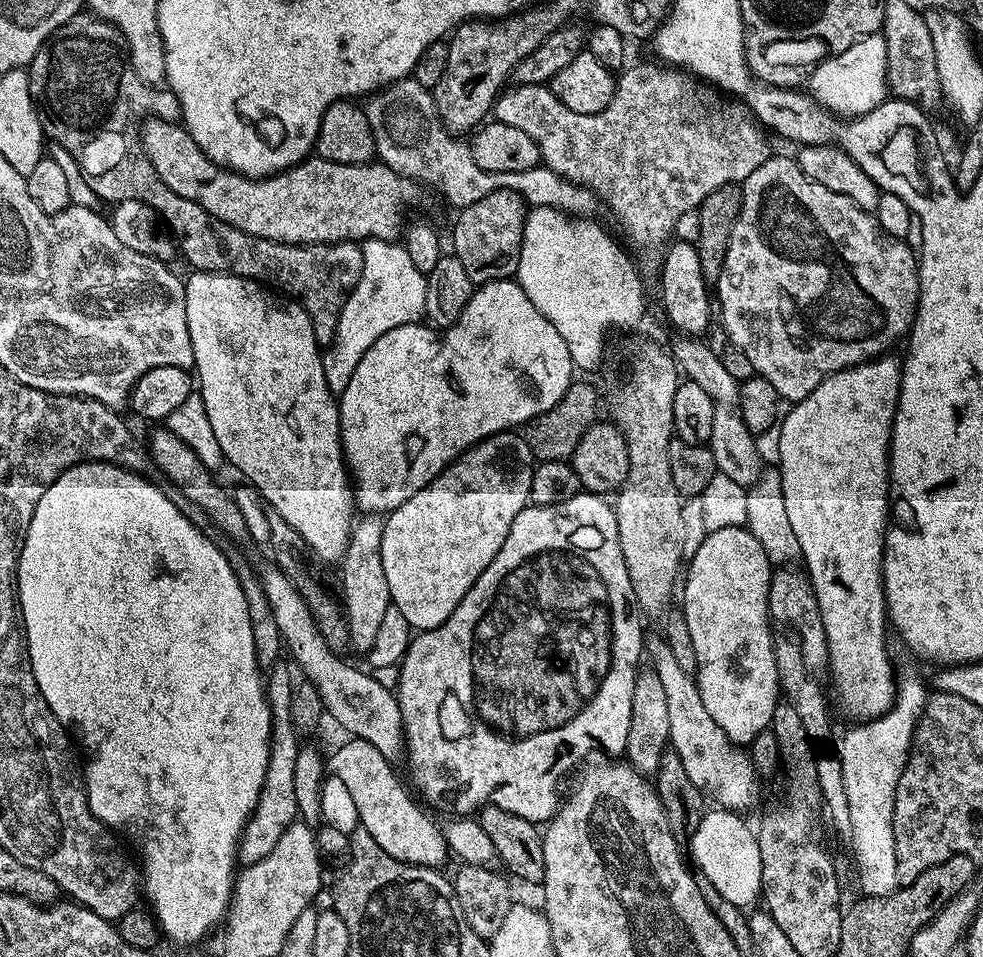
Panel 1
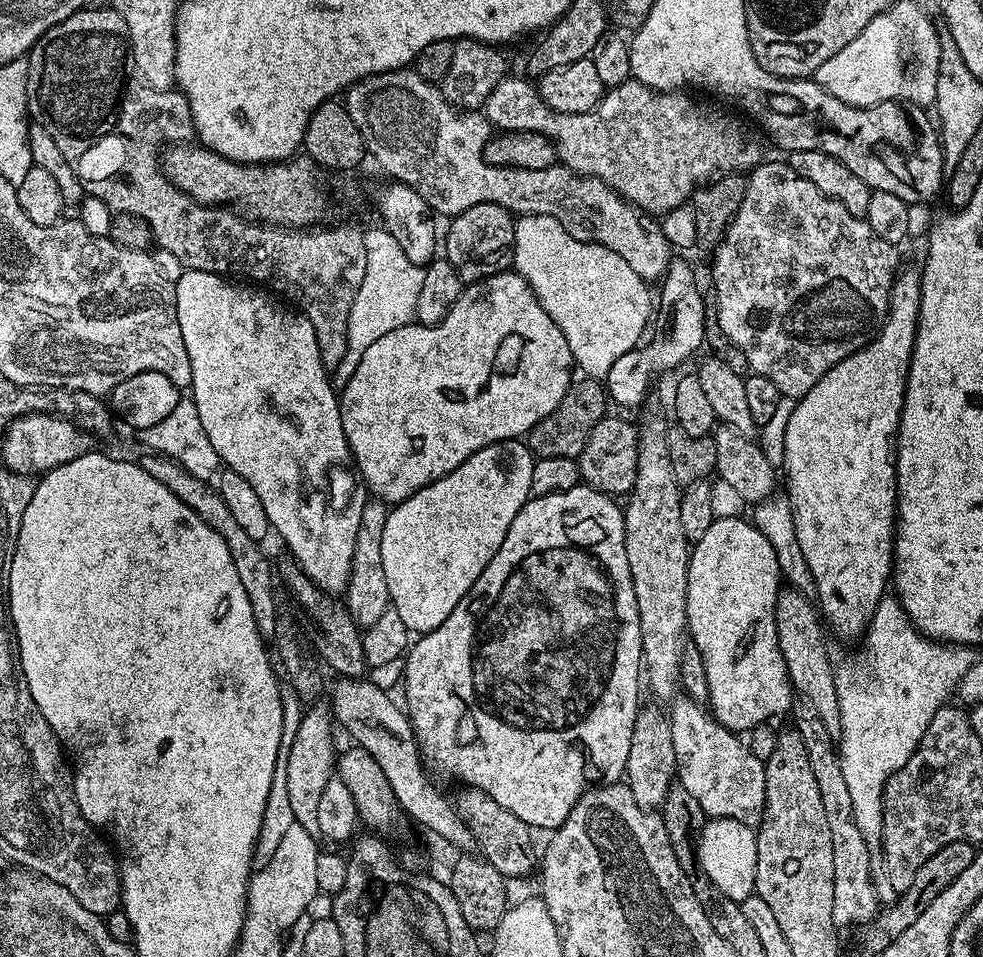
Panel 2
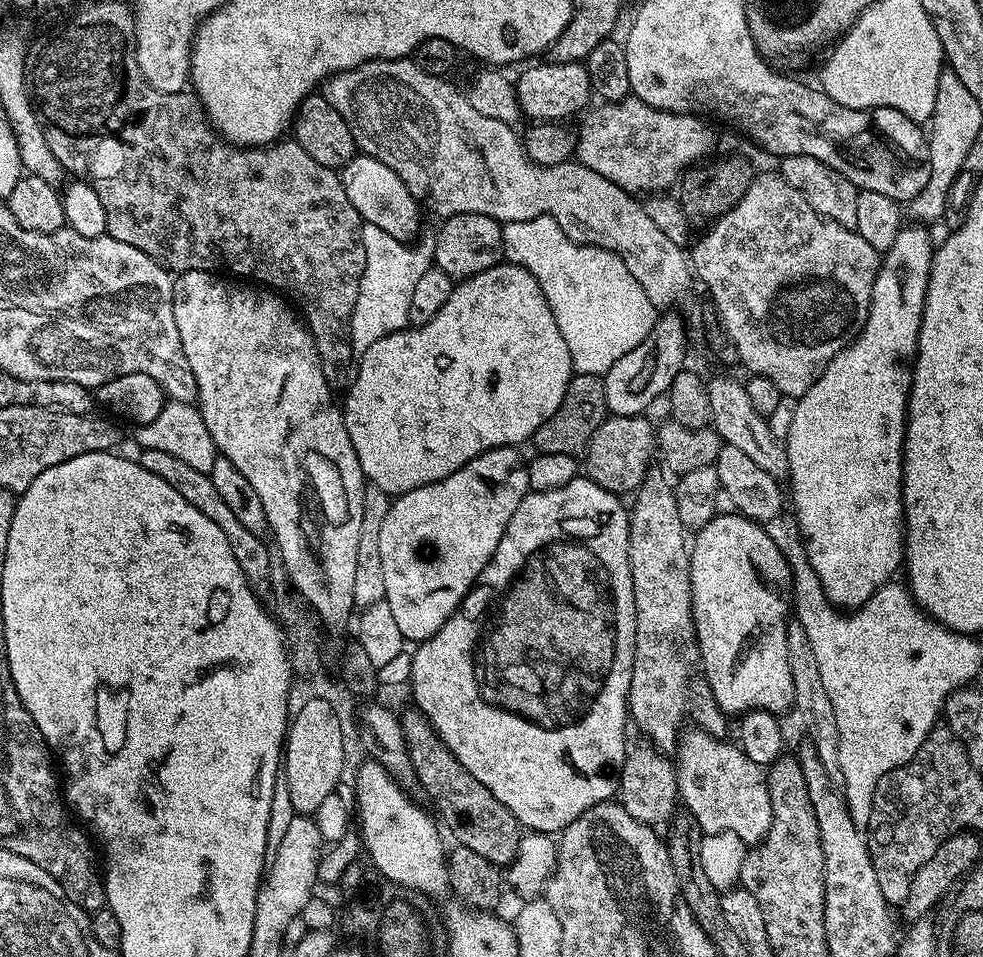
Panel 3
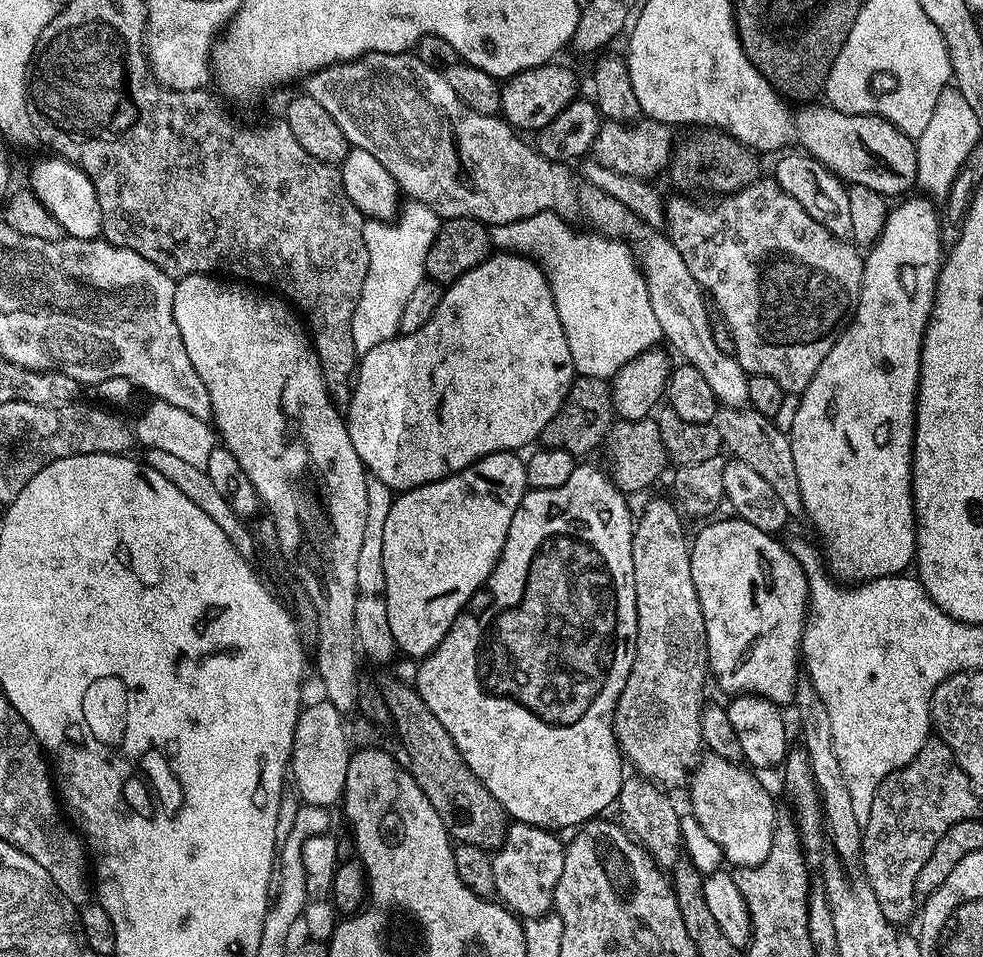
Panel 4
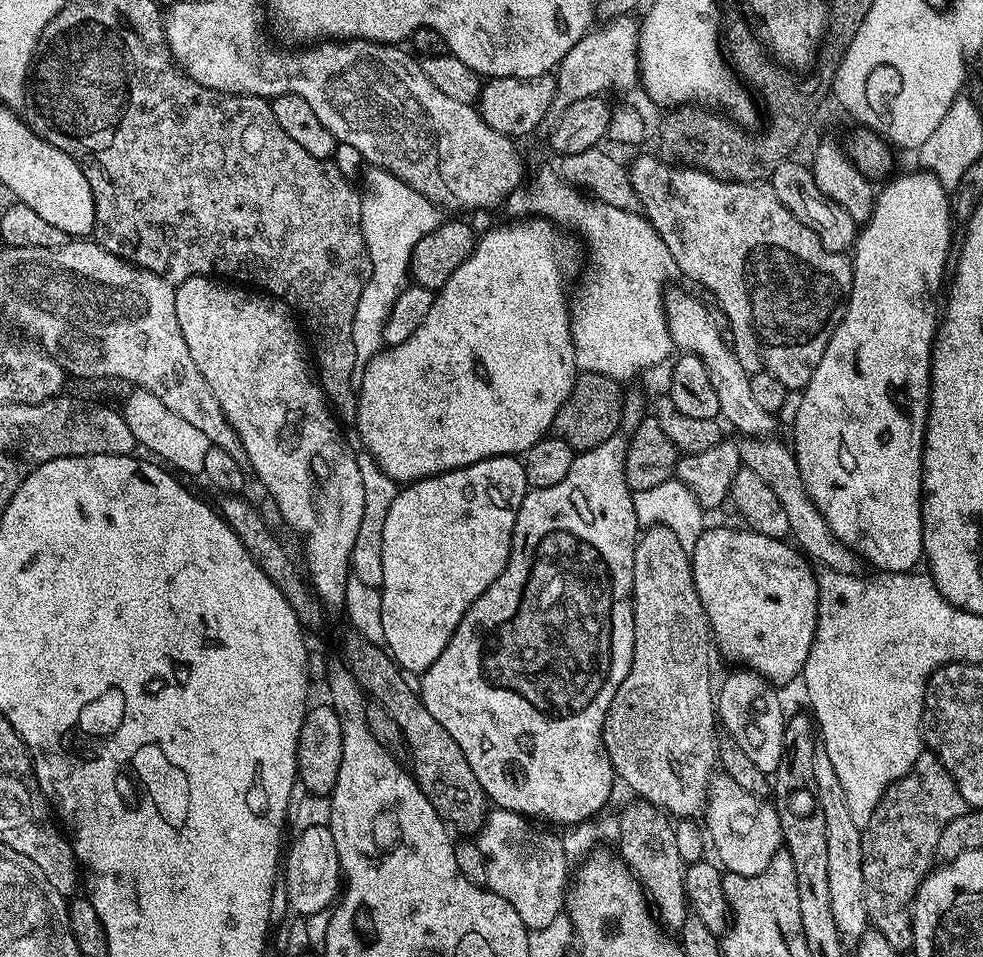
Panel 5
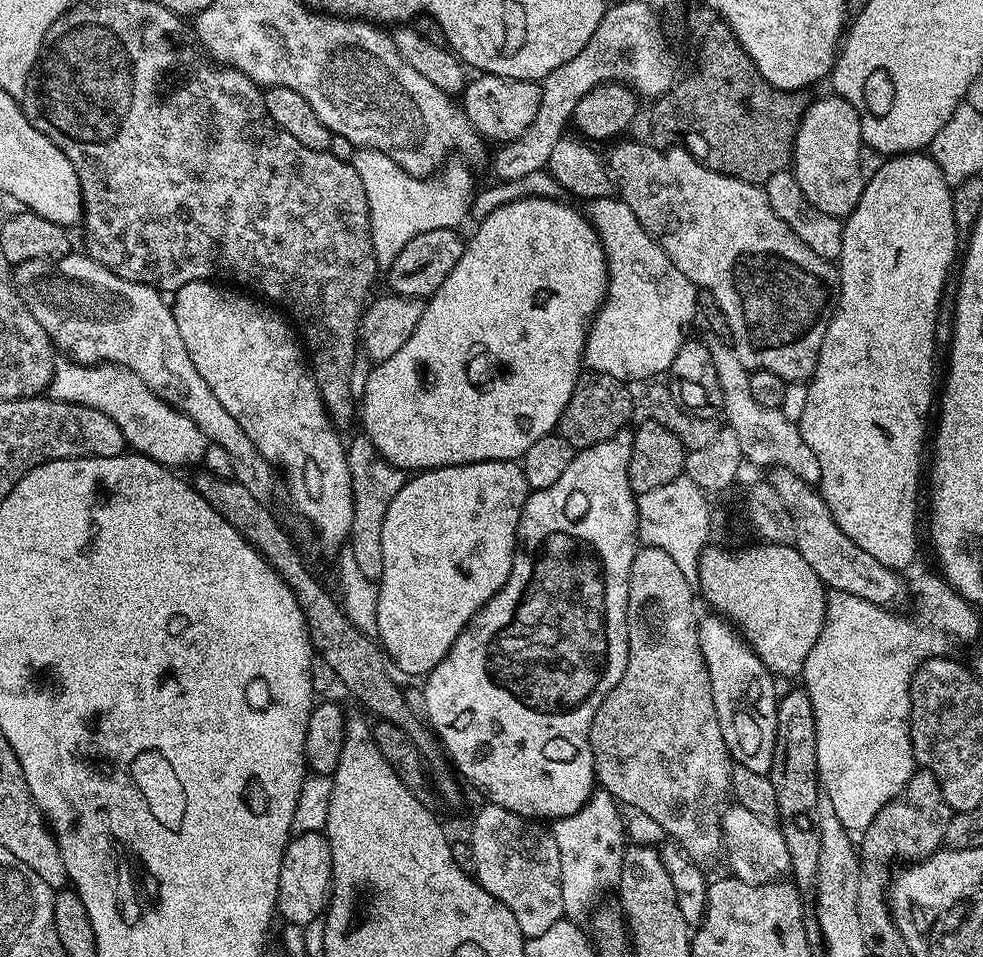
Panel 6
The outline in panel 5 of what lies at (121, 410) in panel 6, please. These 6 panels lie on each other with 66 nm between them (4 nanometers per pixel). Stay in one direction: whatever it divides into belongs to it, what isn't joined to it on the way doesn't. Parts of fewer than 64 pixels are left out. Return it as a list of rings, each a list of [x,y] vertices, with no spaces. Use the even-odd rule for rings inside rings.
[[[133,387],[131,391],[128,401],[122,404],[122,411],[130,430],[134,430],[137,445],[141,449],[145,448],[146,451],[153,452],[153,454],[148,454],[155,457],[157,461],[171,466],[177,473],[203,473],[206,466],[206,450],[210,447],[206,434],[202,434],[202,430],[190,426],[190,422],[186,422],[186,418],[174,414],[174,410],[170,410],[170,406],[166,406],[161,400],[154,398],[154,394],[150,394],[145,388]]]

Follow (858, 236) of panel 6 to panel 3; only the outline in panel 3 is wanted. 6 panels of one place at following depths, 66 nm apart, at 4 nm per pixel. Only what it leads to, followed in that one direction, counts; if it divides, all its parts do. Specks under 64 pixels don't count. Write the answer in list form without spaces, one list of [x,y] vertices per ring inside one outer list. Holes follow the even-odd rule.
[[[901,227],[900,232],[894,238],[894,242],[883,253],[880,266],[876,270],[876,277],[872,283],[872,297],[863,317],[864,329],[857,331],[841,348],[834,354],[834,358],[822,370],[822,374],[806,390],[806,394],[798,397],[797,410],[794,418],[790,421],[790,430],[786,439],[788,450],[788,480],[792,484],[792,496],[790,492],[790,504],[796,507],[794,519],[800,529],[800,535],[804,541],[804,549],[810,558],[810,566],[814,566],[814,574],[822,582],[824,592],[833,604],[844,610],[855,610],[861,604],[867,602],[875,592],[889,583],[896,571],[901,571],[905,563],[905,530],[904,530],[904,427],[908,425],[908,395],[912,389],[912,365],[916,363],[916,343],[922,326],[922,314],[926,302],[926,290],[930,282],[930,270],[932,269],[932,253],[934,243],[920,228]]]

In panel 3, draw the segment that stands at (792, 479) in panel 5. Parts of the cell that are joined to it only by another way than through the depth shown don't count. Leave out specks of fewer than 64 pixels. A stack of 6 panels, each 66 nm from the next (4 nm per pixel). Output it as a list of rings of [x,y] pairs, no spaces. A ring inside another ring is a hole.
[[[724,380],[707,381],[710,394],[710,406],[712,407],[711,427],[716,429],[724,444],[734,446],[734,450],[742,450],[754,466],[762,466],[766,474],[770,474],[776,481],[788,480],[788,450],[770,430],[767,419],[750,406],[750,398],[746,394],[744,384],[730,384]]]

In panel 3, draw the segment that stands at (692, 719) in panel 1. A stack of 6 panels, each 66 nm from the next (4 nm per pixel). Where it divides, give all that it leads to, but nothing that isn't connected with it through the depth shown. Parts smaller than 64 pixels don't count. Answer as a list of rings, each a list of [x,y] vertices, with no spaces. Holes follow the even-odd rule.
[[[695,731],[696,732],[690,733],[689,736],[685,738],[684,745],[677,750],[676,756],[674,755],[676,787],[678,789],[678,796],[682,801],[683,807],[684,804],[686,807],[688,807],[688,812],[693,816],[694,819],[696,819],[697,826],[702,830],[701,833],[707,835],[720,835],[723,832],[729,832],[730,834],[737,835],[740,839],[740,843],[742,843],[744,846],[749,846],[749,844],[752,844],[752,846],[759,845],[760,841],[763,840],[764,836],[770,830],[770,826],[772,825],[772,799],[768,793],[768,781],[766,779],[765,769],[761,767],[761,765],[750,762],[750,758],[746,758],[746,754],[735,743],[724,744],[728,742],[721,742],[719,739],[717,739],[717,737],[711,736],[711,734],[706,731]]]

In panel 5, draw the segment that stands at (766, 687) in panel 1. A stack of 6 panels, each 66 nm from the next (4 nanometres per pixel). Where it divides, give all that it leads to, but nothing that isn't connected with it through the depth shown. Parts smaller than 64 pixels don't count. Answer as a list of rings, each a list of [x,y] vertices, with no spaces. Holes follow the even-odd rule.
[[[744,526],[739,527],[740,528],[705,527],[697,540],[697,544],[694,545],[690,551],[694,586],[698,590],[698,598],[702,602],[704,613],[708,619],[710,636],[718,652],[721,652],[726,659],[733,660],[733,662],[736,663],[733,665],[743,666],[745,669],[756,672],[773,685],[781,686],[780,684],[788,684],[795,676],[797,679],[797,677],[803,673],[804,663],[810,654],[810,646],[816,637],[816,623],[818,622],[818,586],[816,585],[816,572],[814,571],[813,565],[809,563],[791,543],[785,542],[784,540],[766,538],[766,534],[758,534]]]

